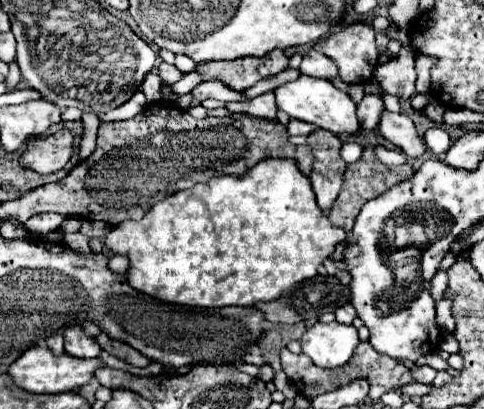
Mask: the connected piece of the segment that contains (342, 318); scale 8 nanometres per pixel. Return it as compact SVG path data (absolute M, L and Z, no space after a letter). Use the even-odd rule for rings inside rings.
M345 303L343 307L339 307L339 309L335 311L335 315L337 315L337 321L339 321L339 323L345 323L345 325L351 325L353 319L357 317L357 313L355 313L355 309L353 309L351 303Z

